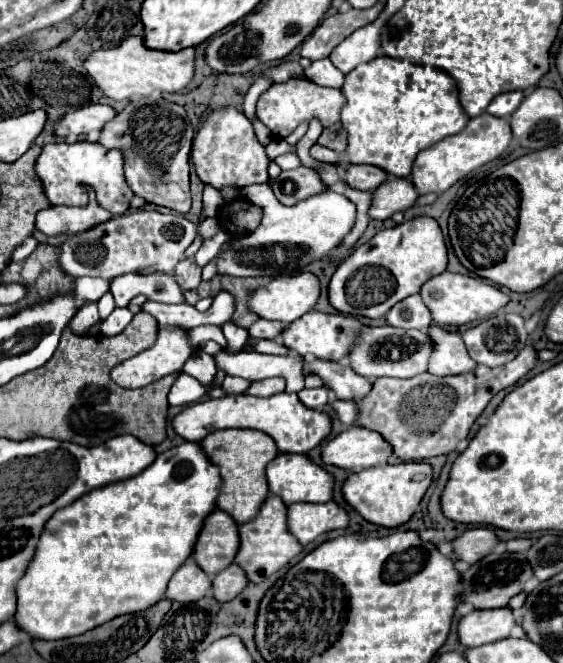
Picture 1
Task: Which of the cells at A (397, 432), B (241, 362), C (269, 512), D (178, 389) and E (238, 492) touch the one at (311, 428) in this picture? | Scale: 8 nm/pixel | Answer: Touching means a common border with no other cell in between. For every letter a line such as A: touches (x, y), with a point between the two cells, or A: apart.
A: apart
B: touches (291, 392)
C: apart
D: touches (196, 400)
E: touches (245, 428)

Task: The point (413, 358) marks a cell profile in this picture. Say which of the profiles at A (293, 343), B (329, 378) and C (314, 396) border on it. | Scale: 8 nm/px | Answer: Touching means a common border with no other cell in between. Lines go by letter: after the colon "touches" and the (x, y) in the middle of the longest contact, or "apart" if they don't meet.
A: touches (356, 343)
B: touches (358, 373)
C: apart

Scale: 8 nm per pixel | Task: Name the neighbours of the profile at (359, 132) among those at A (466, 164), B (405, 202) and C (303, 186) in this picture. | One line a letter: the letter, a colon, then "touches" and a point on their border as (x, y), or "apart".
A: touches (436, 144)
B: touches (398, 176)
C: apart

